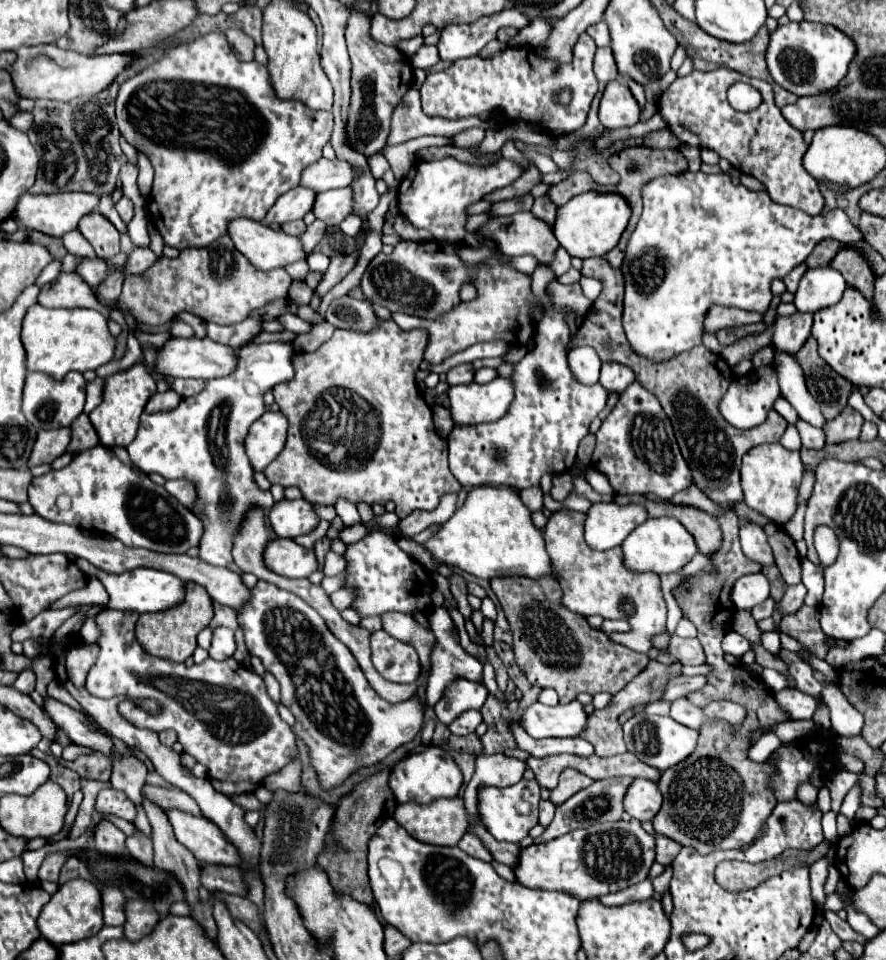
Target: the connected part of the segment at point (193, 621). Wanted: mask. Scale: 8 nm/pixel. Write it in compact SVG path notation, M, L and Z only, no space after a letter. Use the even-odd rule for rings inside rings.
M186 582L184 602L164 612L140 614L138 624L136 624L136 638L144 646L146 652L160 658L170 658L174 662L184 662L196 650L196 634L210 624L212 614L214 610L212 610L212 600L208 592L196 582Z

